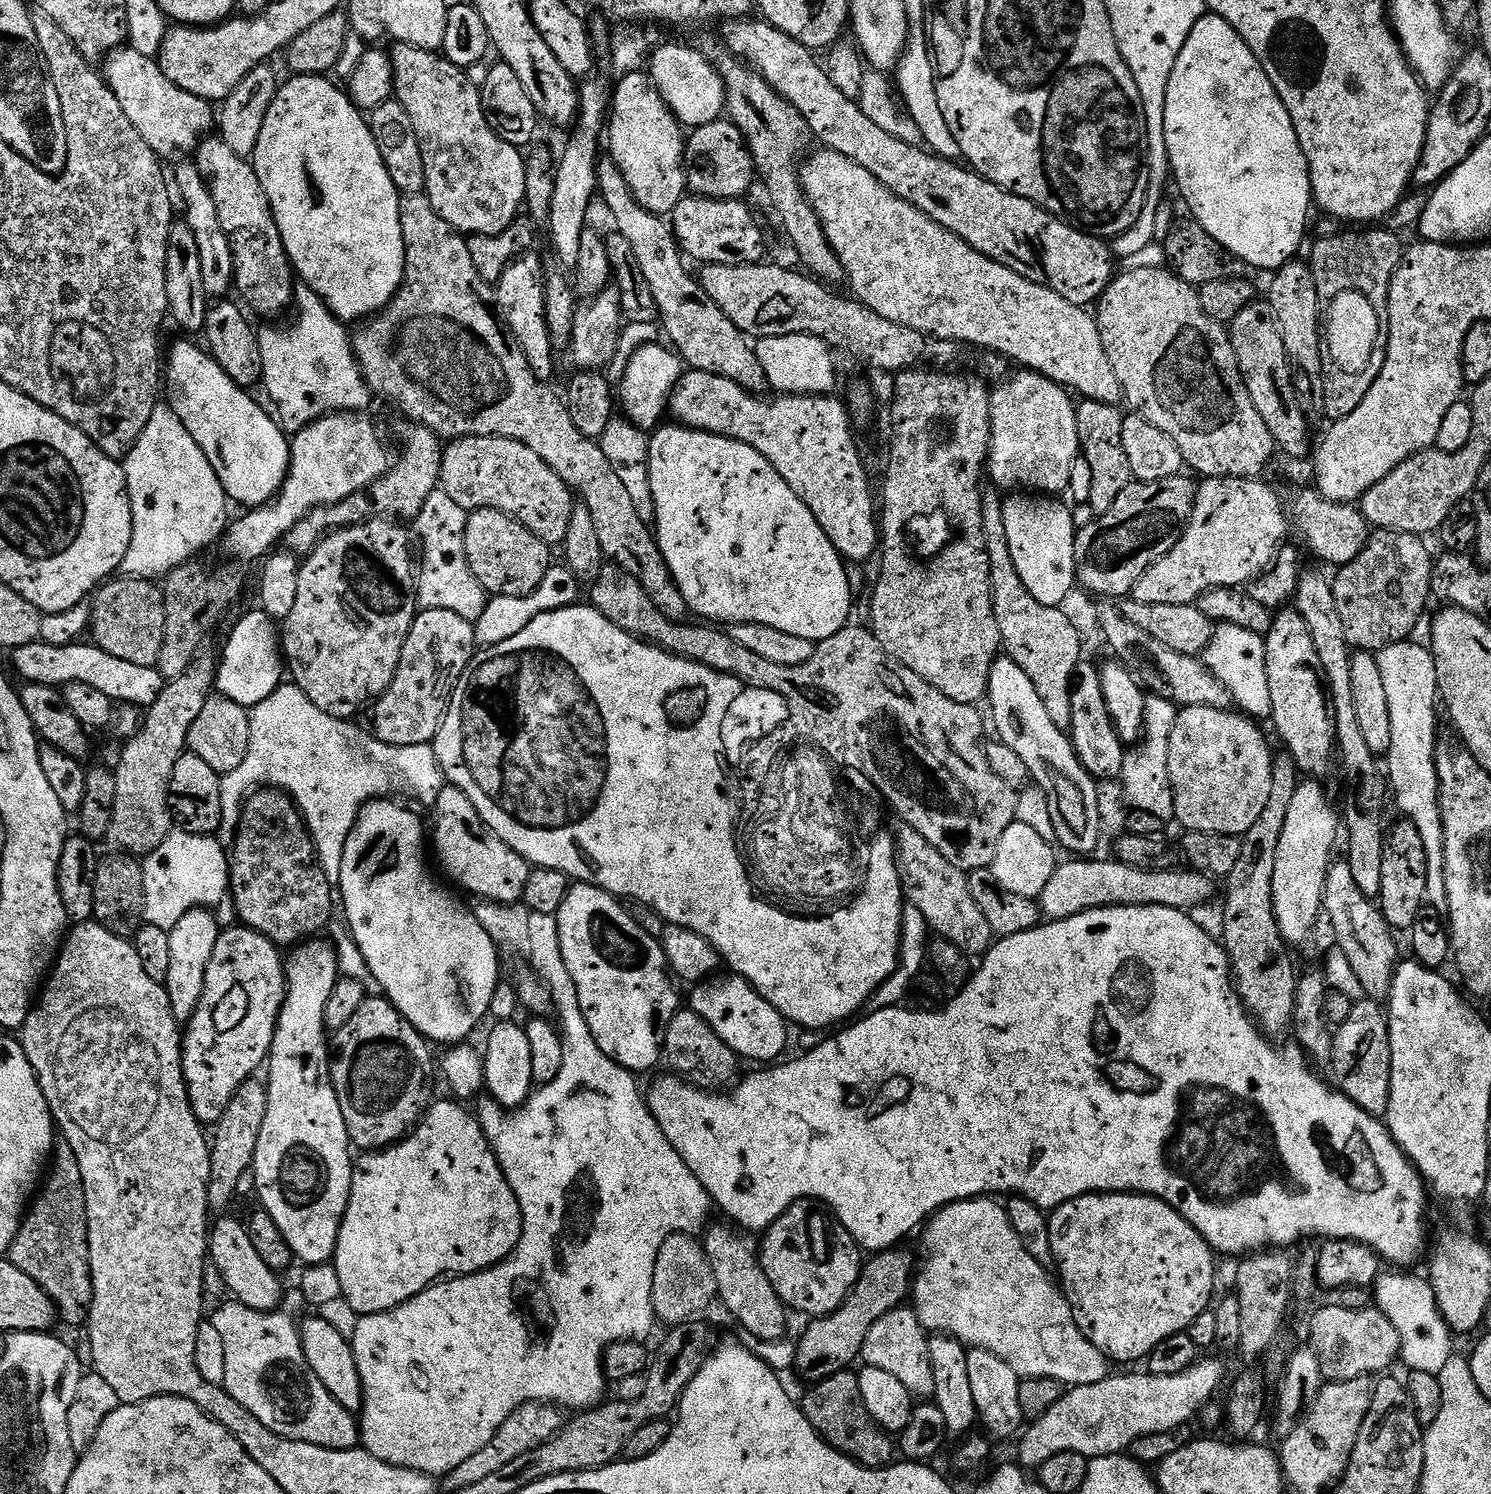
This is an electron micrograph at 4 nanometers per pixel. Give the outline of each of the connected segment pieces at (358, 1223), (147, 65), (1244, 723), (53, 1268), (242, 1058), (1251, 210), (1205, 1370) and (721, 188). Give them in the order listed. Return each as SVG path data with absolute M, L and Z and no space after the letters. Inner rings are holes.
M437 1099L424 1113L423 1120L416 1125L414 1131L405 1136L398 1144L383 1150L368 1150L364 1156L355 1161L352 1170L352 1185L350 1186L350 1198L346 1206L346 1214L342 1218L342 1226L336 1243L336 1255L334 1267L338 1270L338 1282L342 1282L340 1291L343 1303L348 1303L356 1311L357 1317L373 1316L394 1310L402 1306L410 1298L414 1298L422 1290L431 1288L441 1278L449 1274L470 1276L474 1272L484 1272L500 1264L518 1246L522 1238L522 1210L518 1206L518 1198L514 1190L510 1190L510 1182L506 1182L504 1172L500 1169L500 1163L496 1160L492 1148L488 1144L486 1134L482 1130L479 1119L467 1112L463 1103L455 1099Z
M121 46L108 53L102 64L102 75L114 98L118 98L118 106L122 106L126 118L134 122L134 130L146 138L146 146L150 146L157 156L187 157L195 153L200 141L213 131L213 105L174 86L174 82L162 74L159 63L153 57L138 54L138 50L130 46Z
M1210 706L1181 707L1170 735L1169 782L1173 794L1175 819L1180 820L1181 829L1190 832L1209 832L1243 837L1254 826L1266 801L1270 798L1270 782L1274 751L1266 737L1260 733L1257 721L1236 710L1211 708Z
M60 1142L55 1145L50 1171L34 1203L21 1219L18 1234L8 1247L6 1256L48 1295L63 1323L65 1320L68 1324L87 1325L94 1286L90 1274L86 1190L82 1182L82 1170L78 1170L78 1158L74 1158L74 1150L70 1150L68 1144Z
M225 927L221 931L214 954L210 954L210 966L206 966L202 998L182 1032L184 1081L188 1087L190 1106L204 1126L215 1126L226 1106L230 1106L230 1098L234 1098L238 1086L253 1079L256 1071L265 1067L268 1053L272 1050L280 1007L284 1004L284 991L288 988L288 981L284 978L286 960L276 943L252 928L235 927Z
M1206 14L1190 30L1190 38L1186 38L1186 46L1182 46L1182 54L1178 54L1178 62L1174 62L1170 82L1166 86L1166 150L1168 151L1168 167L1171 179L1180 187L1184 200L1188 203L1191 219L1196 220L1226 250L1230 250L1236 259L1244 260L1253 269L1270 268L1277 270L1289 263L1292 256L1300 248L1304 240L1304 231L1308 228L1308 211L1313 211L1312 183L1310 182L1310 170L1306 162L1306 154L1302 154L1302 146L1298 142L1298 134L1294 134L1294 122L1290 122L1290 114L1278 98L1278 90L1274 90L1274 82L1266 78L1266 70L1254 58L1254 50L1246 46L1244 39L1220 16Z
M1203 1360L1193 1364L1182 1374L1174 1374L1173 1376L1154 1376L1141 1370L1141 1372L1134 1373L1133 1376L1109 1374L1102 1382L1069 1387L1064 1396L1054 1406L1050 1406L1050 1410L1046 1410L1046 1414L1042 1414L1042 1418L1031 1421L1023 1429L1022 1435L1019 1437L1019 1440L1021 1439L1019 1463L1025 1469L1039 1470L1055 1455L1067 1452L1089 1458L1093 1456L1119 1456L1127 1453L1135 1440L1146 1438L1146 1434L1162 1434L1183 1429L1185 1427L1183 1424L1196 1411L1197 1415L1215 1397L1212 1395L1219 1390L1220 1383L1224 1380L1222 1361Z
M727 118L715 120L701 128L691 129L686 140L684 169L688 172L688 192L693 196L704 196L707 200L739 200L747 197L752 183L755 185L758 180L746 138L742 130L738 130L738 126Z

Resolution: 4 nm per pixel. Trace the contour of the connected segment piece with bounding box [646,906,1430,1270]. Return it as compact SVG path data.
M1166 906L1092 908L1088 912L1074 914L1074 918L1054 920L1034 930L1026 930L1022 934L1014 934L1013 936L997 939L990 951L985 952L979 961L979 964L981 963L980 969L977 972L975 969L969 975L966 983L957 991L961 992L953 1000L951 997L943 1005L942 1010L913 1012L907 1006L899 1006L873 1011L868 1014L865 1020L857 1019L855 1022L849 1023L843 1030L840 1030L845 1030L845 1032L840 1032L837 1036L832 1036L829 1040L822 1041L813 1052L808 1052L805 1056L800 1056L797 1060L790 1061L789 1064L780 1062L775 1066L765 1067L768 1068L765 1072L750 1073L744 1081L741 1079L731 1089L731 1092L733 1091L732 1096L724 1096L728 1094L713 1094L709 1089L697 1088L696 1085L688 1083L687 1080L675 1074L660 1076L653 1082L652 1089L647 1089L648 1109L654 1114L662 1134L666 1134L670 1146L674 1146L674 1150L678 1150L682 1162L686 1162L686 1166L690 1166L690 1170L698 1178L698 1182L708 1191L708 1196L712 1199L713 1205L719 1211L721 1208L729 1216L727 1219L737 1229L743 1230L745 1233L757 1232L757 1234L763 1234L768 1231L769 1226L778 1217L786 1214L786 1210L790 1210L790 1206L794 1206L799 1200L819 1200L820 1203L827 1204L835 1212L837 1218L842 1222L842 1226L846 1226L846 1230L857 1240L865 1253L875 1254L895 1249L899 1245L896 1244L899 1240L906 1239L916 1227L919 1229L925 1221L935 1216L947 1204L957 1204L959 1200L988 1198L996 1194L992 1192L1008 1192L1007 1194L1012 1196L1025 1196L1027 1200L1034 1202L1045 1210L1061 1208L1063 1204L1070 1202L1074 1198L1090 1196L1094 1192L1134 1192L1142 1196L1158 1198L1162 1202L1166 1202L1174 1210L1178 1210L1178 1214L1182 1214L1182 1218L1186 1218L1186 1222L1190 1222L1190 1226L1194 1226L1194 1230L1198 1230L1198 1234L1202 1234L1204 1241L1212 1247L1213 1253L1216 1254L1225 1252L1228 1256L1244 1258L1249 1254L1255 1254L1271 1248L1276 1250L1287 1249L1289 1247L1287 1244L1296 1244L1303 1236L1320 1236L1319 1238L1324 1240L1353 1240L1359 1244L1365 1244L1367 1248L1371 1248L1380 1257L1381 1261L1388 1263L1389 1260L1392 1263L1389 1265L1395 1266L1400 1270L1411 1269L1408 1268L1411 1264L1418 1263L1423 1256L1425 1259L1426 1249L1430 1244L1430 1232L1428 1236L1428 1228L1424 1225L1424 1211L1428 1208L1430 1196L1426 1191L1426 1185L1424 1179L1420 1176L1419 1170L1408 1159L1407 1154L1392 1141L1392 1135L1388 1133L1388 1125L1383 1119L1366 1114L1357 1104L1350 1102L1350 1098L1346 1098L1339 1090L1333 1087L1329 1081L1328 1085L1326 1081L1320 1080L1319 1074L1316 1073L1319 1071L1310 1063L1299 1044L1289 1042L1285 1048L1279 1048L1278 1045L1271 1044L1268 1041L1271 1039L1261 1031L1256 1021L1252 1019L1248 1009L1245 1008L1240 1000L1240 995L1236 992L1236 985L1232 979L1232 965L1228 963L1228 954L1224 950L1223 943L1217 937L1215 940L1198 921L1191 920L1192 918L1189 913L1179 912L1176 908L1167 908Z

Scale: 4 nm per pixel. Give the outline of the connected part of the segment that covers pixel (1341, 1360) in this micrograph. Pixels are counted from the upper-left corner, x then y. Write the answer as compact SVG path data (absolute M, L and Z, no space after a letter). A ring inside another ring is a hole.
M1335 1302L1329 1308L1320 1308L1312 1320L1310 1347L1318 1354L1325 1381L1349 1380L1363 1376L1384 1374L1392 1363L1400 1360L1398 1330L1390 1318L1373 1306L1366 1310L1346 1310ZM1380 1372L1380 1373L1376 1373Z

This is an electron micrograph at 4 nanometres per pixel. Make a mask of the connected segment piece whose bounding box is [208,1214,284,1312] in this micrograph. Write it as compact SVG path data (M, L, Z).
M232 1214L221 1215L217 1220L220 1221L211 1225L208 1234L208 1255L211 1267L216 1267L221 1282L228 1287L228 1292L232 1295L229 1297L237 1304L250 1306L250 1310L277 1311L281 1307L280 1299L284 1296L284 1288L280 1285L281 1277L266 1266L254 1250L245 1221L235 1220Z

